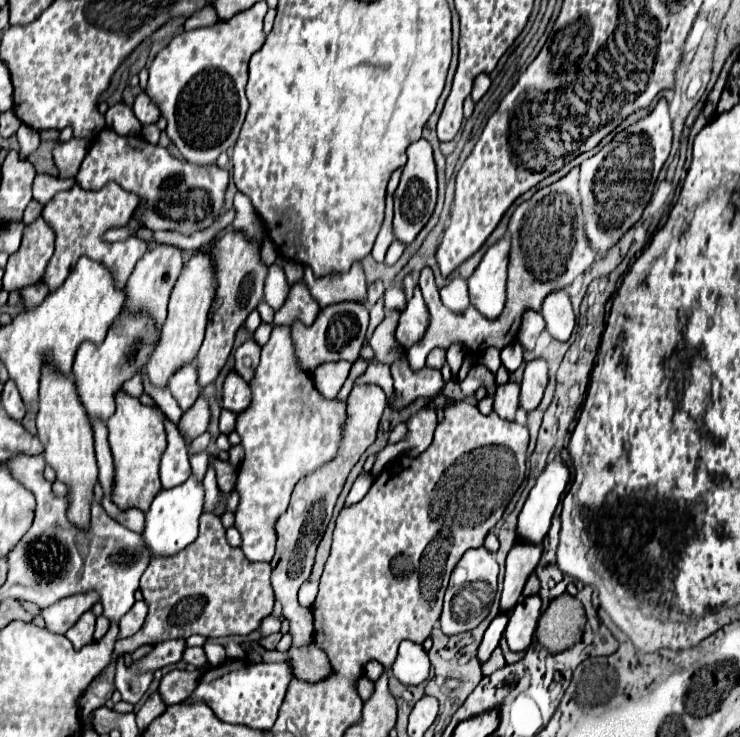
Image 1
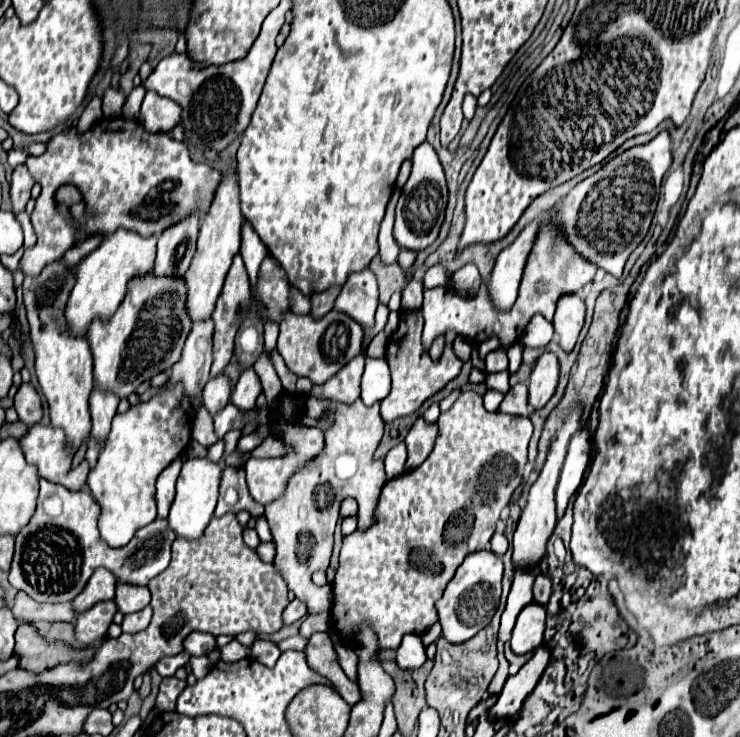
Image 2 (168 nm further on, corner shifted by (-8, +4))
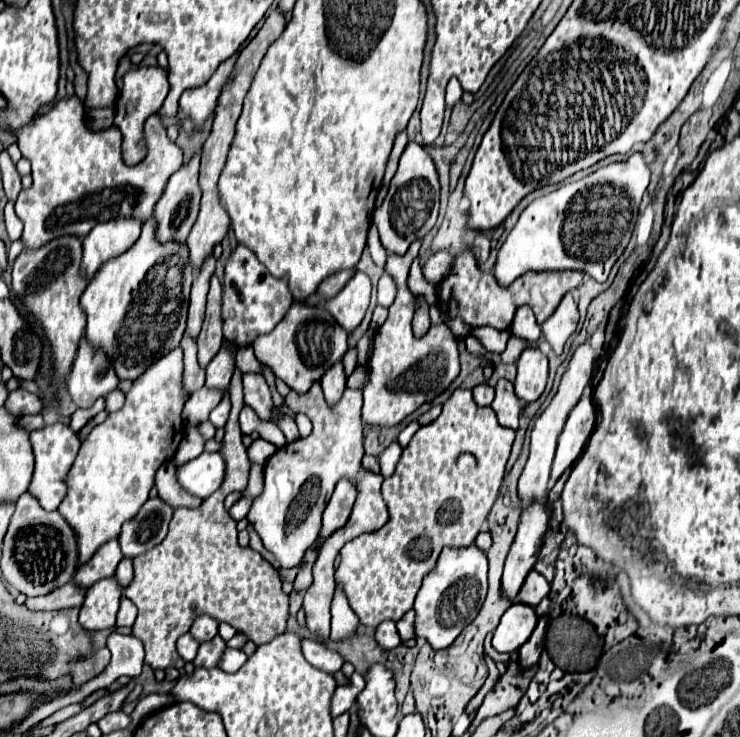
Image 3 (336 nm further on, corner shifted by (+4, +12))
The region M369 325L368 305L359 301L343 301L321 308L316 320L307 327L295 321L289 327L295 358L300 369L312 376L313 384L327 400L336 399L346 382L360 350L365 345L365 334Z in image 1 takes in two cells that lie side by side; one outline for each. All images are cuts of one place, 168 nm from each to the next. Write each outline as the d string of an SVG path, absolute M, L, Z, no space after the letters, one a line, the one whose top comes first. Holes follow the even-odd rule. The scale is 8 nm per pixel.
M343 301L321 308L316 320L307 327L295 321L289 327L295 358L300 369L313 376L316 368L324 363L340 361L355 362L365 345L365 334L369 325L368 305L359 301Z
M340 361L324 363L316 368L312 376L313 384L323 398L327 400L336 399L350 374L352 366L353 362Z

